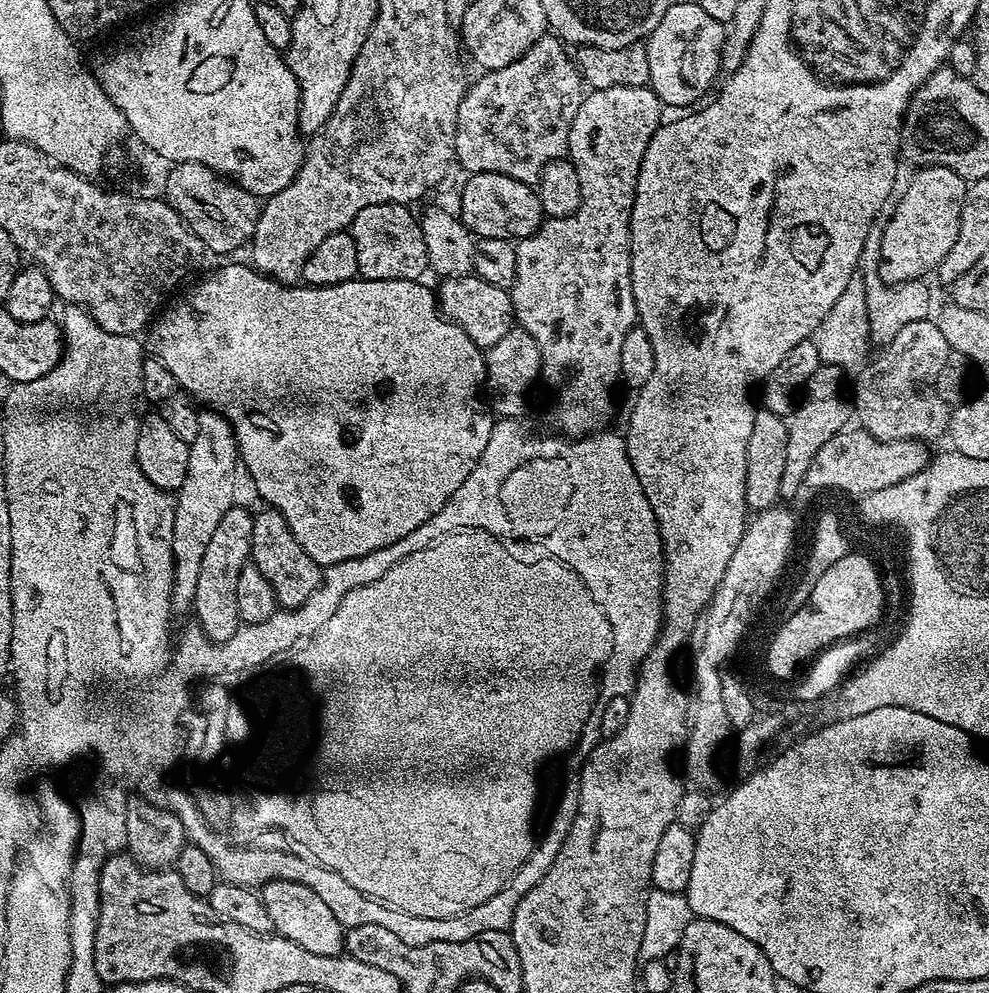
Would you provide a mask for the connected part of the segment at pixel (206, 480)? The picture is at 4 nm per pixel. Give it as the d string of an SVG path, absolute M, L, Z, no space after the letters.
M204 410L200 412L200 417L198 418L198 438L194 438L194 442L188 446L188 453L190 454L190 462L186 462L186 482L182 482L182 486L178 489L178 491L175 493L174 499L176 502L176 509L174 510L174 538L172 539L172 557L176 560L174 562L174 582L172 583L172 607L175 609L177 613L180 612L188 612L189 609L192 607L192 603L194 602L194 590L196 587L198 587L198 574L202 567L202 558L206 554L206 546L210 542L210 537L214 535L214 530L218 527L218 522L222 522L222 514L226 514L226 510L230 510L236 503L236 464L238 468L238 453L236 450L236 435L234 434L234 430L232 429L232 423L228 421L227 418L225 418L224 415L222 415L220 412L214 412L211 410Z

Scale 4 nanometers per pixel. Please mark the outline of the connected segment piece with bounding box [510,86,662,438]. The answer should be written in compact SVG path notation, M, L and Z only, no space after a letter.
M612 86L610 90L592 90L585 95L584 101L578 106L578 114L574 114L574 122L570 126L567 159L577 171L581 186L581 204L575 213L568 217L545 219L532 236L516 244L517 270L516 281L511 286L512 314L515 323L526 330L538 344L540 351L540 374L543 383L548 383L556 391L556 401L552 404L552 420L559 431L568 438L583 438L599 433L605 427L608 415L612 412L612 404L608 401L608 391L612 383L620 380L620 363L622 362L622 338L632 328L637 327L636 303L632 293L632 243L630 242L630 218L632 217L632 199L638 186L642 158L646 154L646 146L650 146L650 138L660 129L662 105L660 99L649 86Z

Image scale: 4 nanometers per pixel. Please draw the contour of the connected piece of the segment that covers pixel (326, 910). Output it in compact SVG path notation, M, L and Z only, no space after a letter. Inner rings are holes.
M270 880L259 889L259 894L264 900L268 921L279 935L290 942L298 942L298 946L302 946L302 950L310 950L310 954L338 956L345 951L346 929L338 922L330 906L310 886L303 885L301 881Z

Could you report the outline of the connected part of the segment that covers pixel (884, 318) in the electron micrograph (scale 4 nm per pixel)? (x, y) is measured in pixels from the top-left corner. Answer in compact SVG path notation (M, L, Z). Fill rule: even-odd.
M872 225L867 232L865 245L862 254L859 256L857 264L860 279L866 292L866 310L868 322L868 335L871 343L885 345L896 336L902 326L908 322L925 319L931 313L930 310L930 290L927 283L921 280L911 280L908 283L888 285L882 282L881 275L878 274L878 258L881 257L881 225Z

